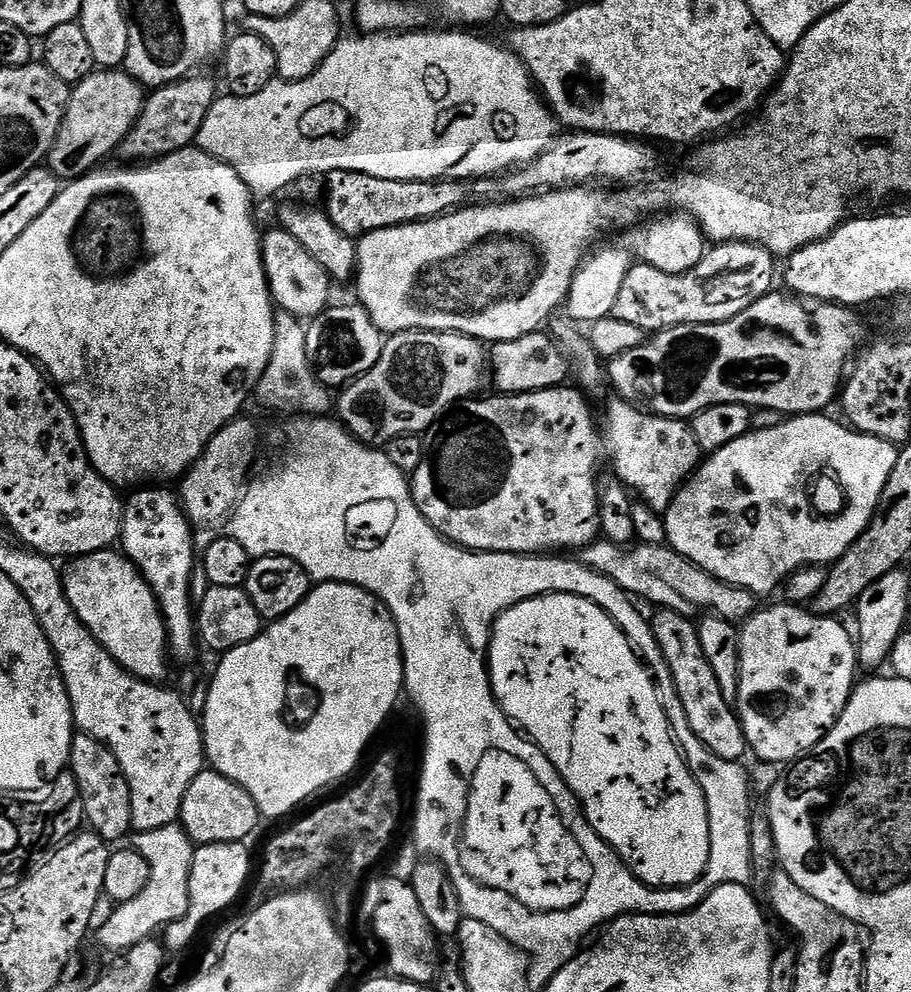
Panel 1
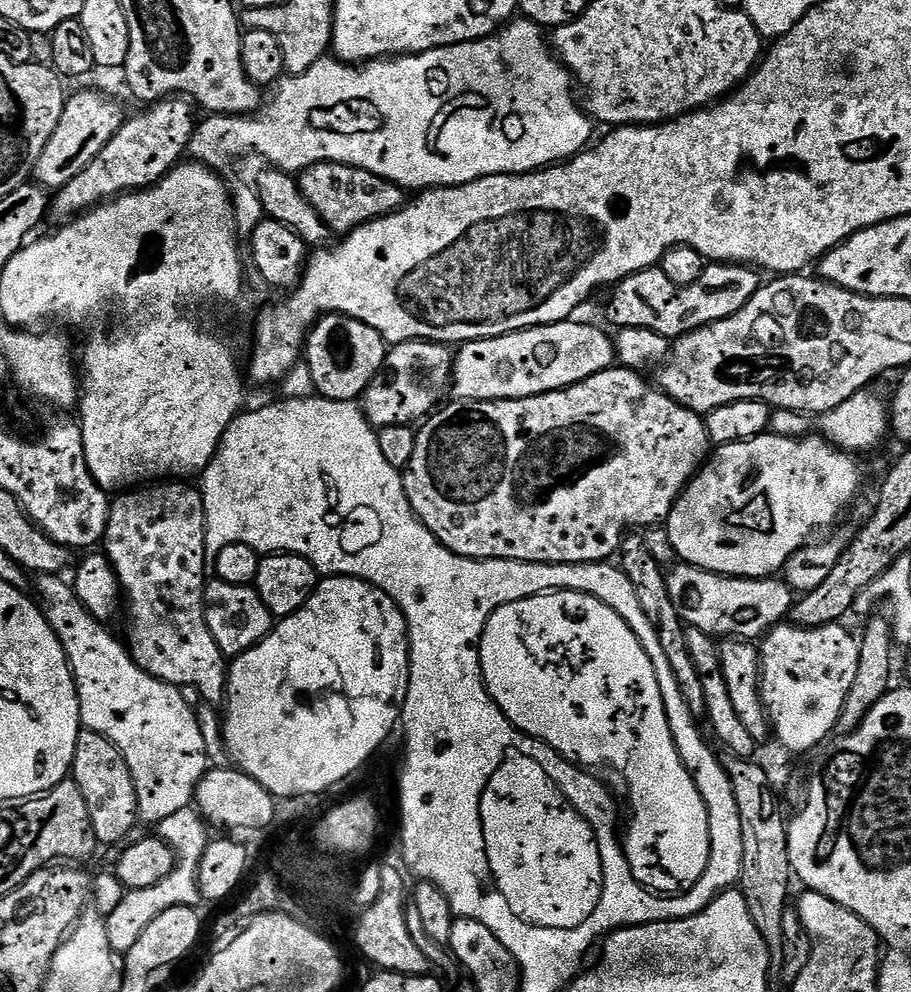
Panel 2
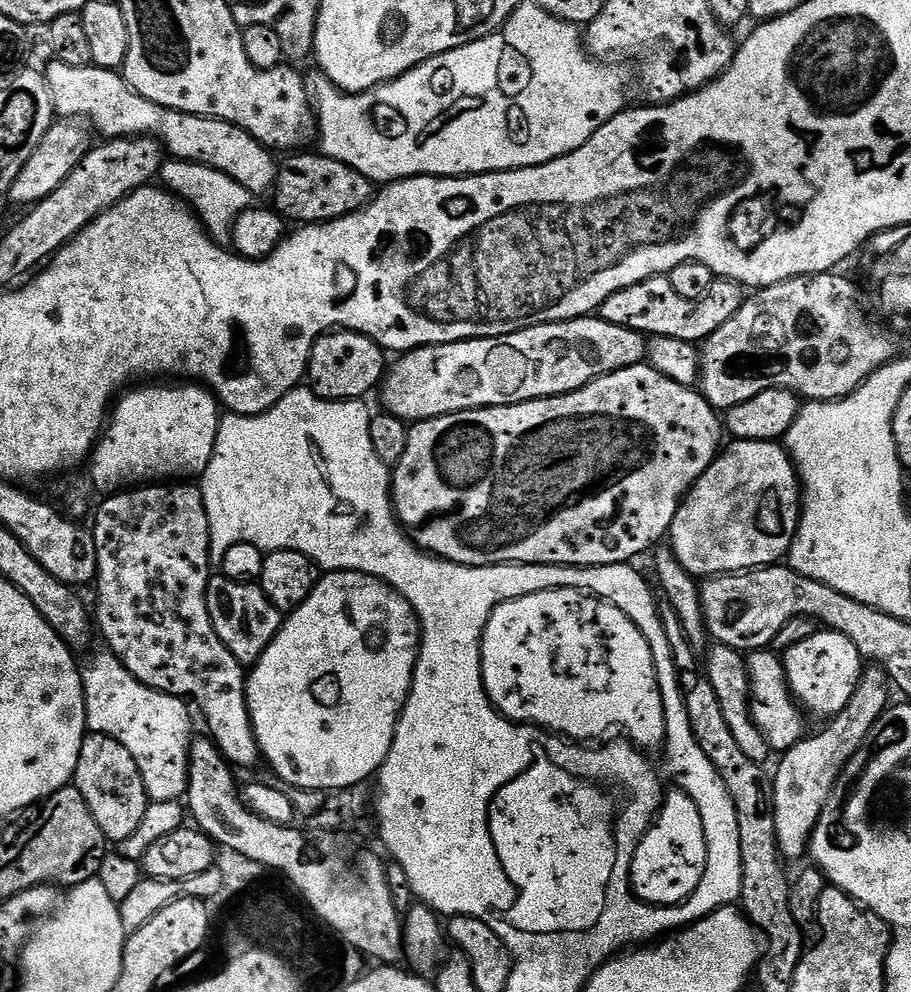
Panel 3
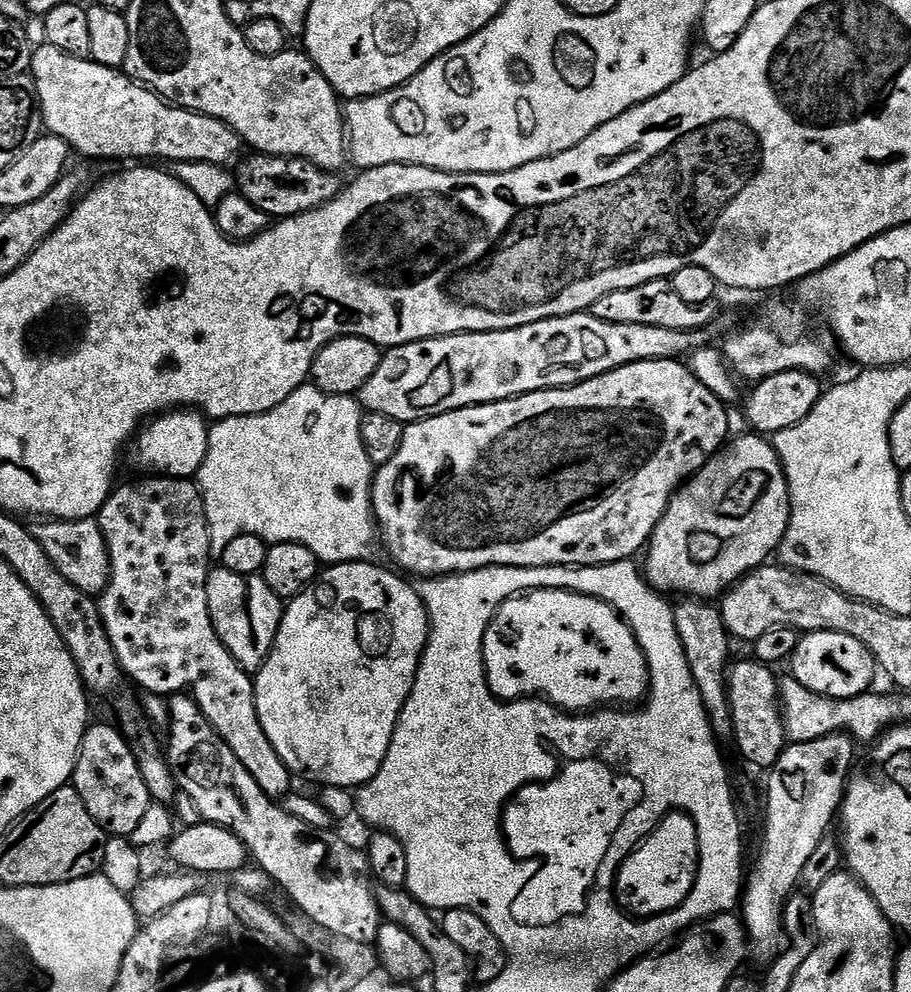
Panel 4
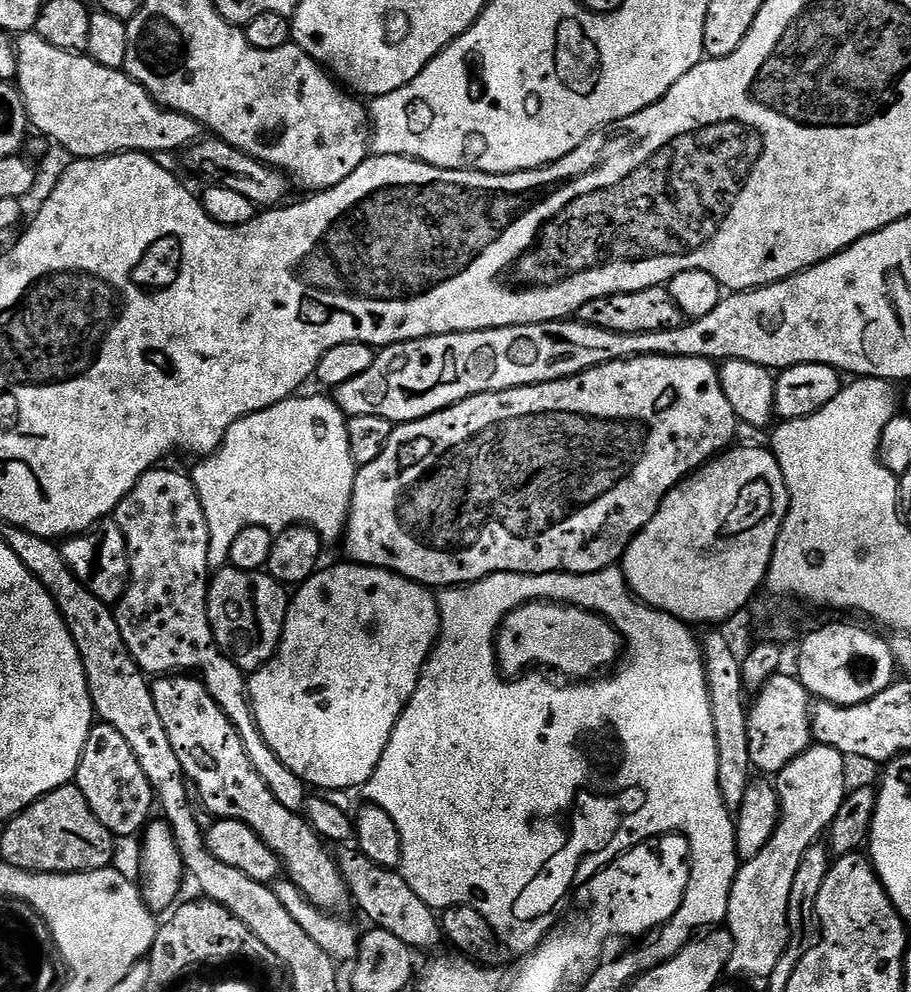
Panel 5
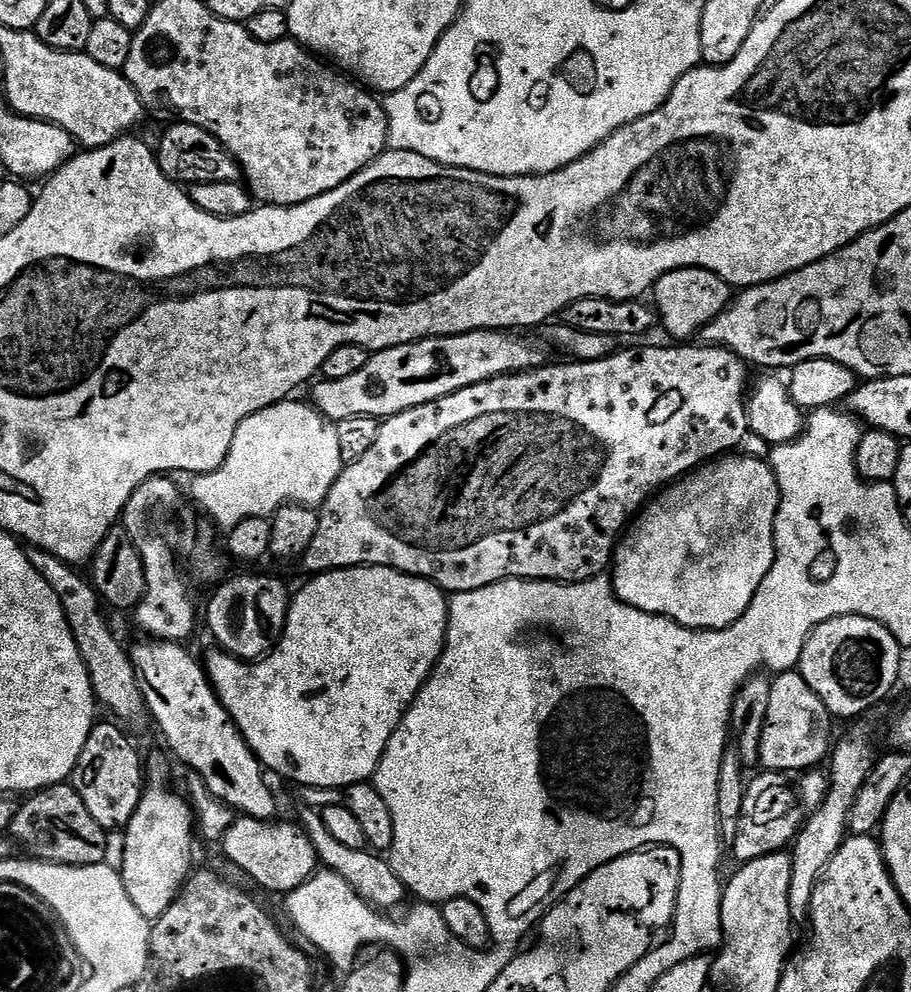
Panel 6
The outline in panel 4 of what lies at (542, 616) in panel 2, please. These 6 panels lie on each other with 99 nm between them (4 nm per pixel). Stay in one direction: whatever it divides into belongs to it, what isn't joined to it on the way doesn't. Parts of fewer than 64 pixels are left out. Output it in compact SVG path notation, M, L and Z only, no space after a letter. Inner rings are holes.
M540 590L535 593L536 604L540 609L537 612L524 612L523 595L513 596L507 600L502 607L496 611L496 616L490 622L490 626L484 635L484 672L488 676L488 685L490 690L499 700L526 700L529 698L543 698L549 704L555 704L557 708L563 711L571 712L588 712L604 706L606 702L634 702L639 703L646 695L650 687L648 678L648 664L645 661L644 652L637 642L636 636L629 626L620 617L619 612L615 612L610 605L604 604L598 598L593 596L580 596L577 592L565 592L560 590L544 591ZM661 826L651 832L626 861L628 888L619 889L618 900L631 915L637 918L659 916L662 912L671 912L672 909L679 908L690 894L697 876L700 875L700 833L692 826L687 826L688 828L668 827Z

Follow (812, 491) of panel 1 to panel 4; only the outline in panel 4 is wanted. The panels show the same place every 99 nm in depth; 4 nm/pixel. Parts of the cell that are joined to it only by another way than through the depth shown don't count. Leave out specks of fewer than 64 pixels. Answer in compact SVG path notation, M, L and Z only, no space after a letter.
M756 434L733 439L673 494L666 514L658 522L646 545L648 561L642 564L646 579L660 594L684 592L680 594L688 598L699 598L704 602L715 601L723 597L742 577L761 567L772 551L775 553L779 549L784 541L791 513L788 479L784 476L784 467L780 465L771 443Z

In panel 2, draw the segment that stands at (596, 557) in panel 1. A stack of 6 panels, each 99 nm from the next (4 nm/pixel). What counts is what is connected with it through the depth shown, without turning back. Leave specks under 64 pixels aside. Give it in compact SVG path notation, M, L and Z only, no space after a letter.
M680 562L667 578L670 602L674 602L674 610L680 612L685 625L716 638L759 641L777 624L785 623L794 603L792 589L783 579L772 576L723 576Z

